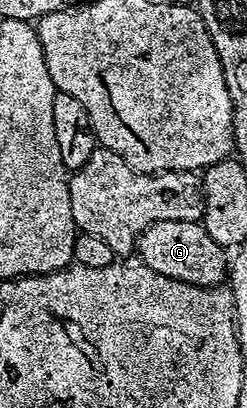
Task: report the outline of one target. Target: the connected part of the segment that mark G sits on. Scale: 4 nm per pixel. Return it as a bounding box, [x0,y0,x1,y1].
[138,218,225,286]

